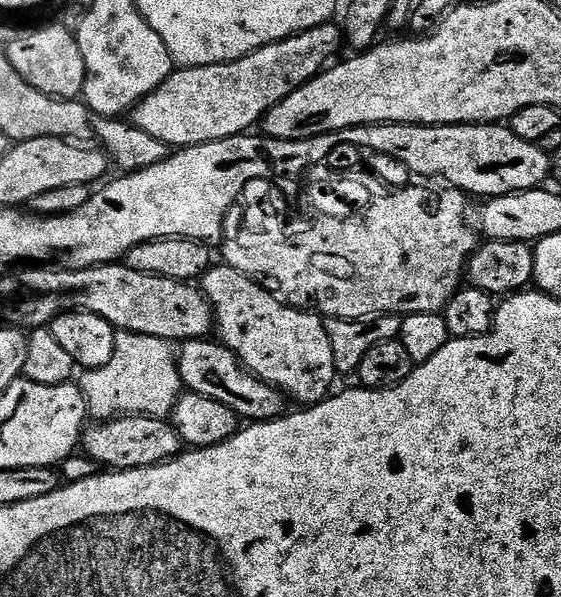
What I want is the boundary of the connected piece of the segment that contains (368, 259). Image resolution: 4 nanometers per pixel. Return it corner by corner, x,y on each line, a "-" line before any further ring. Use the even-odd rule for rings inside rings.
419,183
423,185
411,185
408,187
408,189
399,189
396,191
396,193
391,193
388,195
382,195
379,201
374,204
372,208
369,209
369,211
365,211
364,213
357,213
353,217
349,218
323,218
318,215
311,215
307,217
298,217
296,216
294,219
291,220
291,227
287,227
285,229
285,239
281,239
281,243
277,241
277,243
263,243
261,245
261,237
259,237
259,227
257,227
257,223
259,223
259,219
263,219
263,211
269,211
269,213
274,213
273,210
271,210
271,207
253,207
251,209
251,213
241,213
241,220
240,220
240,225
239,225
239,230
236,231
235,233
235,238
232,239
231,242
228,243
227,246
224,247
223,249
223,257
222,260
226,262
226,264
231,265
234,267
237,271
241,271
242,273
245,274
246,277
252,277
258,283
258,285
261,286
262,289
268,289
270,293
274,293
276,297
279,298
280,301
283,301
286,303
286,305
291,305
294,309
305,309
308,311
314,311
320,315
322,315
324,318
329,318
329,317
340,317
341,319
345,319
346,321
362,321
364,319
370,319
376,315
382,315
385,313
397,313
400,315
406,315
409,313
437,313
442,310
443,306
446,305
448,299
450,299
454,293
455,290
460,288
461,285
461,278
464,276
466,267
467,267
467,261
471,258
472,253
475,252
477,248
477,240
475,241
475,233
476,230
473,228
471,230
471,225
469,222
467,222
467,201
469,202
469,197
468,194
464,193
463,190
461,189
452,189
450,187
442,187
443,189
438,189
437,186
438,184
435,183

